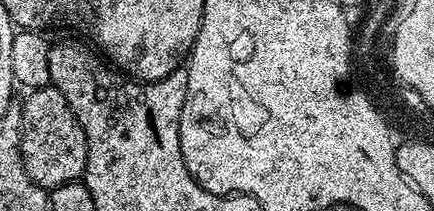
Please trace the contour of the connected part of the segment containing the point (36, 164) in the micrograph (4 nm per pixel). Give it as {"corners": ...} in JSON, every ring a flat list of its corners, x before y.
{"corners":[[50,84,30,89,21,111,21,163,31,180,39,186,52,188,65,182,76,182,84,175,87,144,85,133,71,112,67,100]]}

